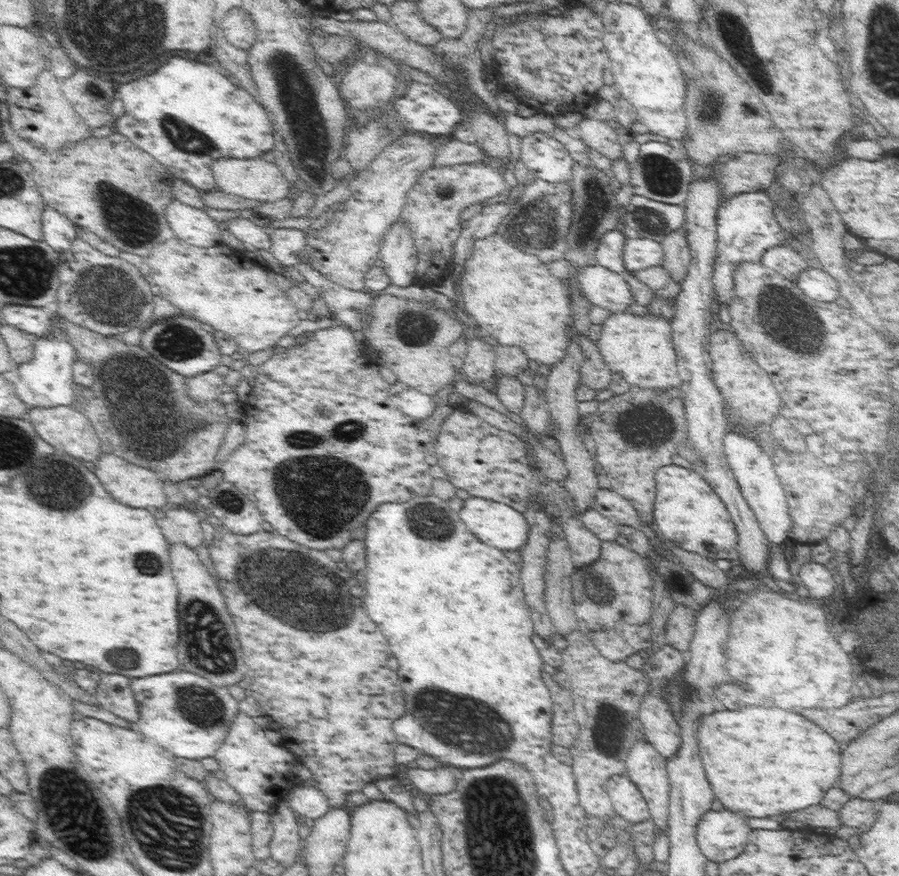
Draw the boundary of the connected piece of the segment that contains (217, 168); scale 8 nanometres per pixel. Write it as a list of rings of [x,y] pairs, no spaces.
[[[234,157],[217,158],[211,164],[216,189],[228,194],[259,200],[261,202],[275,201],[290,196],[291,185],[284,177],[278,163],[267,162],[262,157],[242,159]]]

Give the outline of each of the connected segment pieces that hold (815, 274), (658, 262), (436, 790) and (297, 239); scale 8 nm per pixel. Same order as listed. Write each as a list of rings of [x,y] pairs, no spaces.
[[[814,264],[796,278],[796,284],[812,300],[830,302],[834,296],[838,296],[838,284],[834,282],[834,278]]]
[[[625,237],[623,248],[624,267],[630,273],[646,270],[650,266],[663,266],[664,253],[661,243],[649,238]]]
[[[438,767],[437,769],[426,770],[421,768],[413,768],[408,770],[408,776],[411,785],[410,789],[414,793],[426,794],[448,794],[454,790],[457,783],[456,777],[446,767]]]
[[[267,226],[265,231],[271,240],[271,253],[283,266],[291,269],[300,264],[306,245],[306,231]]]

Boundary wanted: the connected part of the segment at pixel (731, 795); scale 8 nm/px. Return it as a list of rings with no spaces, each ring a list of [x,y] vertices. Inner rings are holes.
[[[780,708],[724,710],[702,718],[700,756],[716,798],[730,812],[772,818],[820,804],[826,790],[840,780],[842,750],[814,722]]]

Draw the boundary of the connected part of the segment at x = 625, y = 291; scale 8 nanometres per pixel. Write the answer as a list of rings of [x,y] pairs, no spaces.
[[[584,266],[578,272],[581,290],[591,304],[611,312],[624,311],[634,303],[629,287],[622,275],[602,266]]]

